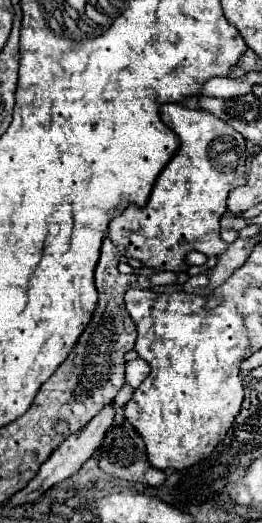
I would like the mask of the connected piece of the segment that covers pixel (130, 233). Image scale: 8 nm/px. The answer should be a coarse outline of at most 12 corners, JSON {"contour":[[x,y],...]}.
{"contour":[[162,104],[180,148],[146,206],[108,236],[146,266],[228,248],[220,218],[246,182],[240,132],[200,108]]}

